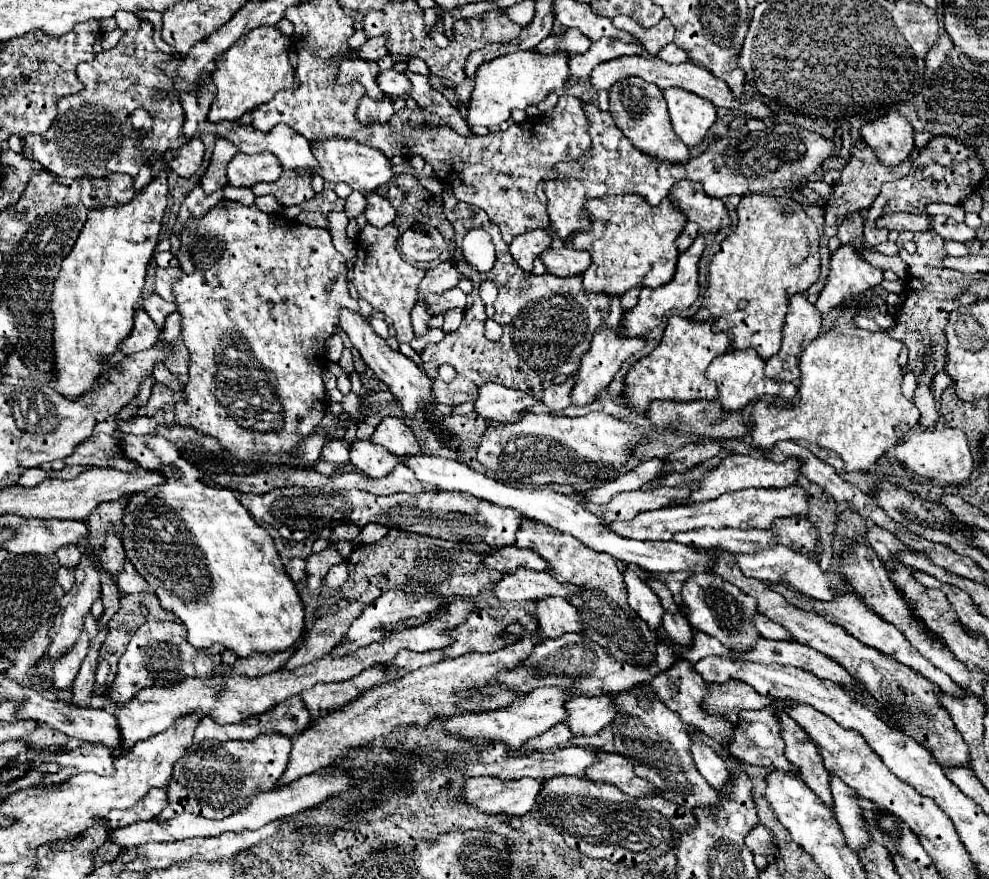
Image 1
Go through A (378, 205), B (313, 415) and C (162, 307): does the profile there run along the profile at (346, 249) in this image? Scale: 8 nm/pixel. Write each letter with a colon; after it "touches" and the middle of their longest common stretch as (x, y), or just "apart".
A: apart
B: touches (338, 250)
C: apart

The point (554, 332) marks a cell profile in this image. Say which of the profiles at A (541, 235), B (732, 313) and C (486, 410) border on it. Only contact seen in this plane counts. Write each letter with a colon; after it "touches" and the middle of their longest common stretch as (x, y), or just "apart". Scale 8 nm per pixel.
A: touches (517, 262)
B: apart
C: touches (506, 386)

